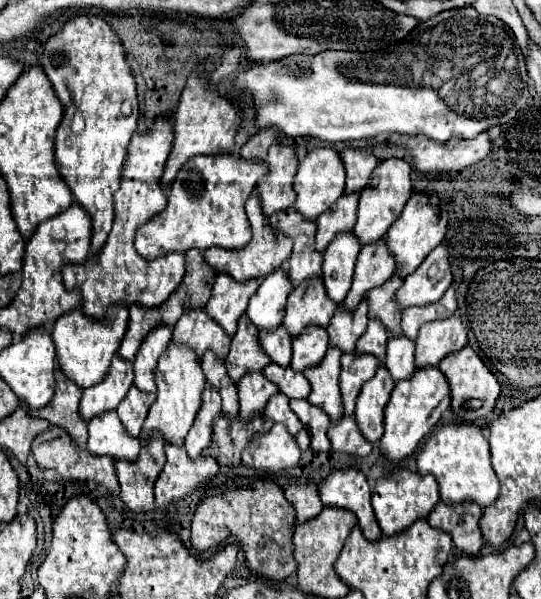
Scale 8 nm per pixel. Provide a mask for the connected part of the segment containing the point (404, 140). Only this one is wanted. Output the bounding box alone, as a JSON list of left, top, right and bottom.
[390,133,492,173]

